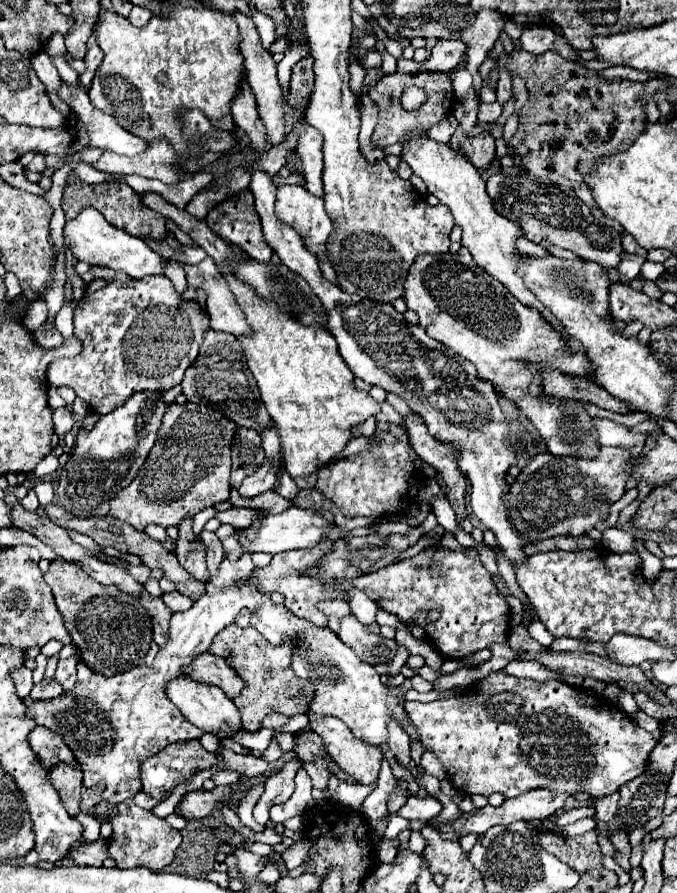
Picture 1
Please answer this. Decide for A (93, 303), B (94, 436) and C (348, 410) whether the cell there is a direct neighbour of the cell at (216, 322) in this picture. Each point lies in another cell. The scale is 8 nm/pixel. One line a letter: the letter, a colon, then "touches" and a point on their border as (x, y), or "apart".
A: touches (208, 316)
B: apart
C: touches (236, 302)

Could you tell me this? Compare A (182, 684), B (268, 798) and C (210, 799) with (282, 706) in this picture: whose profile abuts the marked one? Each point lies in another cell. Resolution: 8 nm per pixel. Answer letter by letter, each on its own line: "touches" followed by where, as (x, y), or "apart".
A: touches (239, 713)
B: apart
C: apart

